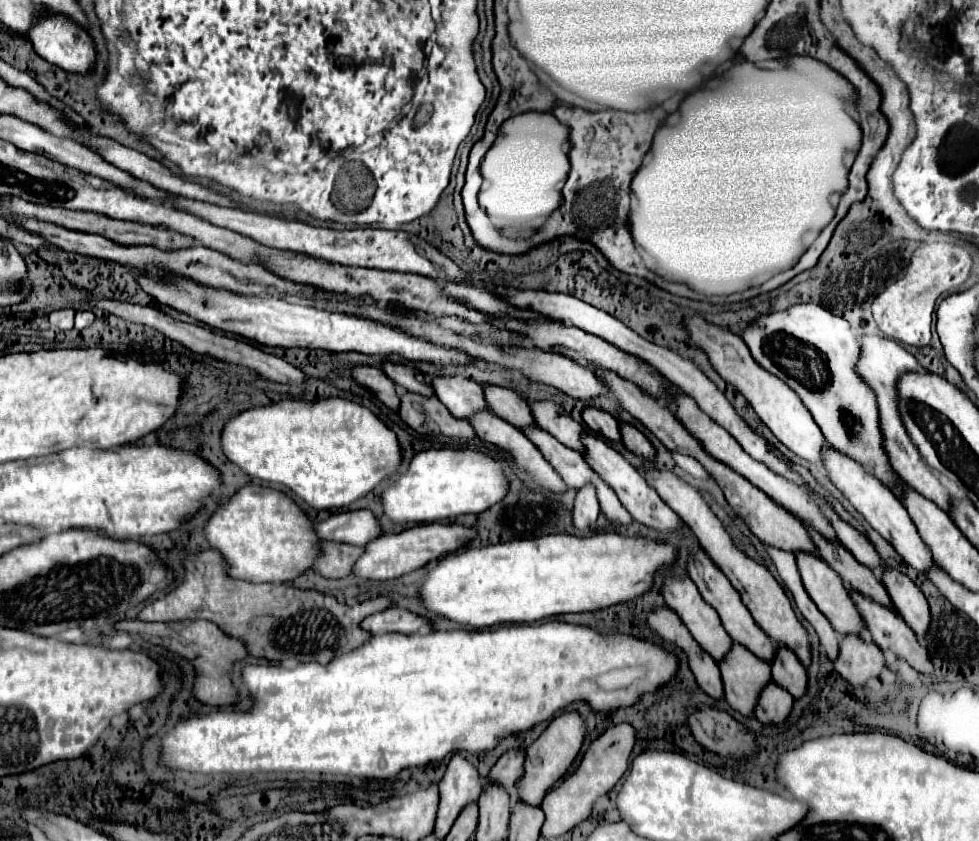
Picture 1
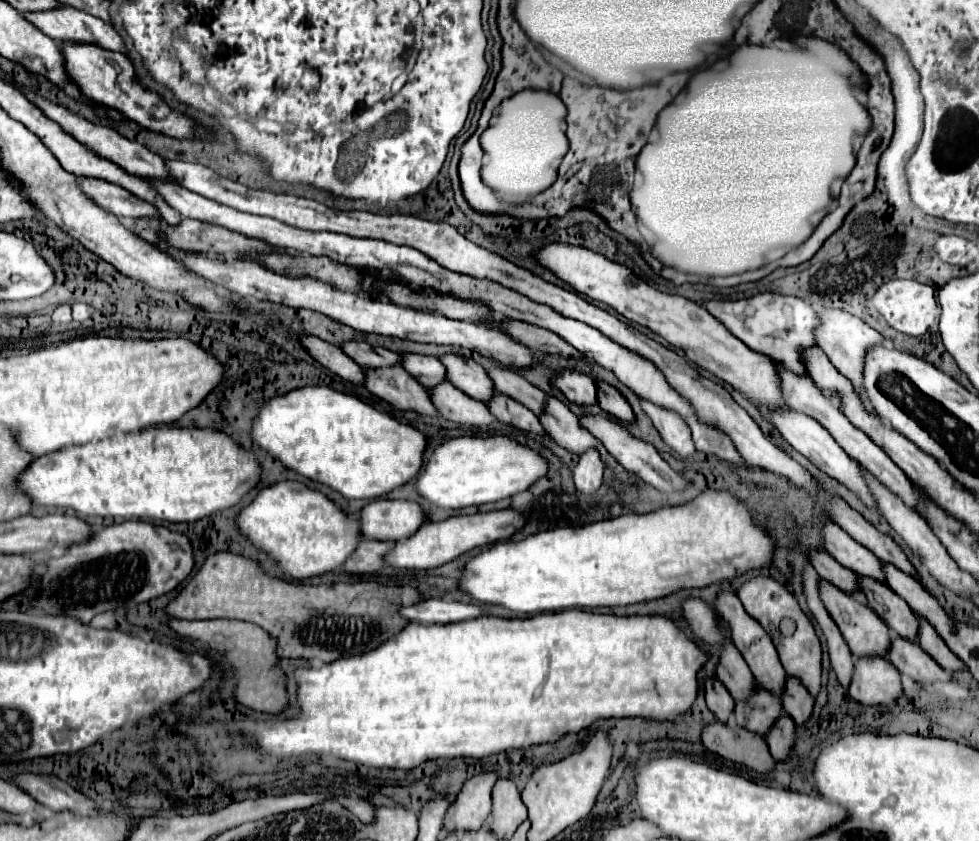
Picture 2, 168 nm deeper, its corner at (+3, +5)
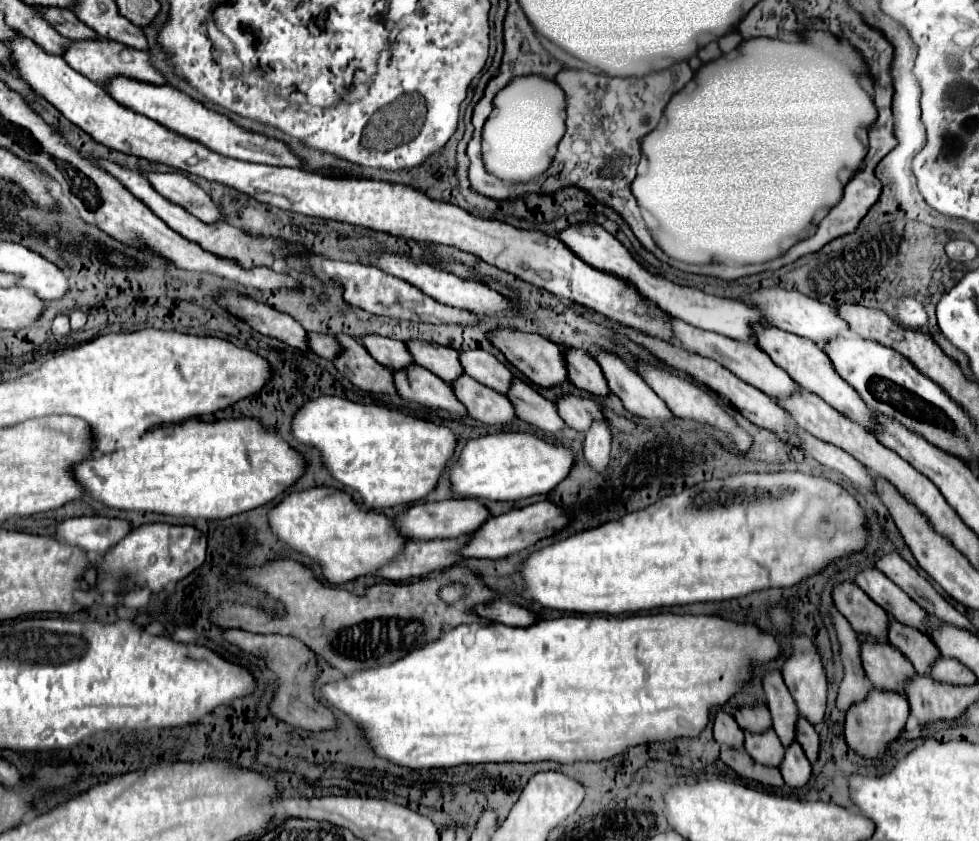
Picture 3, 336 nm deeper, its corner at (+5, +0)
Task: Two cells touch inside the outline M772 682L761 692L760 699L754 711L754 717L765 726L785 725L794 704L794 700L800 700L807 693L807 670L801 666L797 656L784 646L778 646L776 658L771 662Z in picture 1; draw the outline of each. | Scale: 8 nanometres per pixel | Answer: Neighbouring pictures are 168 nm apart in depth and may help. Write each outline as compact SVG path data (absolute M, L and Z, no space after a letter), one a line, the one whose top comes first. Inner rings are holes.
M778 646L776 658L771 662L772 682L783 687L800 700L807 693L807 670L801 666L797 656L784 646Z
M769 682L761 692L754 717L765 726L785 725L794 704L793 696L786 689Z

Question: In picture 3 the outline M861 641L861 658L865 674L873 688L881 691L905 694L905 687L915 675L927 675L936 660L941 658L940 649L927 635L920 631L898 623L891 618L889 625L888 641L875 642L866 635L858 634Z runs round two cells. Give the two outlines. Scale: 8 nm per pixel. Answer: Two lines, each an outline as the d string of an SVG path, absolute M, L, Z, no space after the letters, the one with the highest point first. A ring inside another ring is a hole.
M891 618L887 637L892 647L902 652L907 657L918 675L927 675L936 660L941 658L940 649L927 635L920 631L898 623Z
M858 634L865 674L873 688L905 694L905 687L917 675L912 662L888 641L875 642Z

